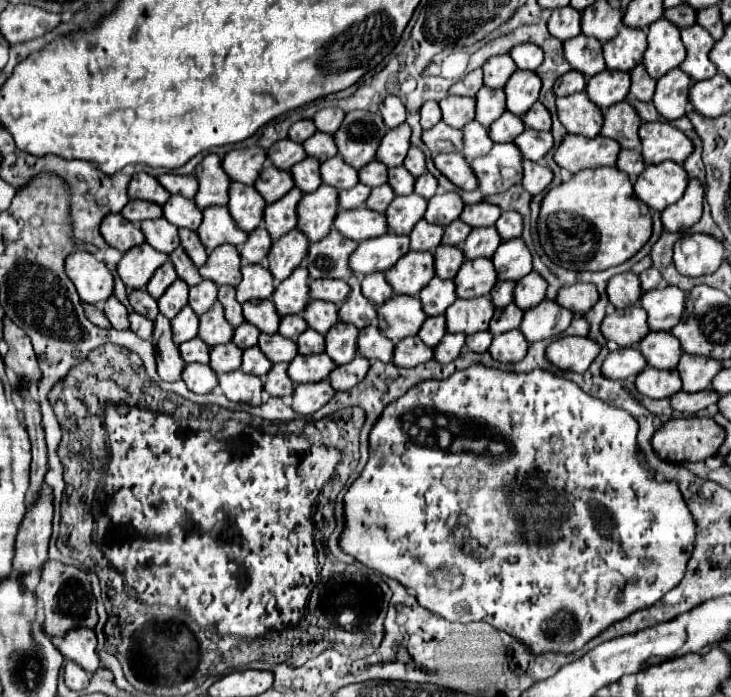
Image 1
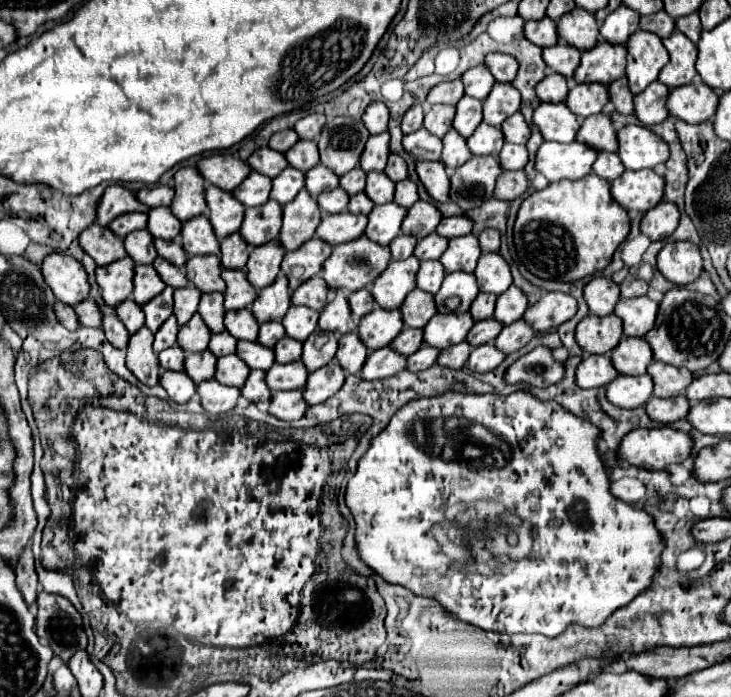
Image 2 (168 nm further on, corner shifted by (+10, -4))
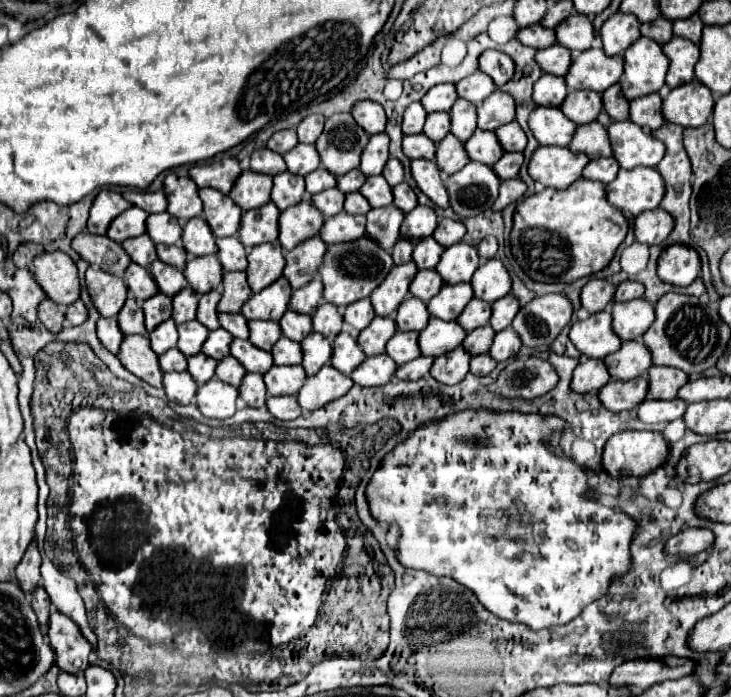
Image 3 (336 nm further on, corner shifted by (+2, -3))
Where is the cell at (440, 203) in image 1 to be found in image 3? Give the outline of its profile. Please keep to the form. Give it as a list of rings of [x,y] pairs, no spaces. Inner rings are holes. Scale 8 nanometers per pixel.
[[[417,206],[409,214],[405,214],[405,220],[401,224],[401,232],[407,236],[407,240],[423,240],[431,236],[437,228],[437,214],[429,206]]]

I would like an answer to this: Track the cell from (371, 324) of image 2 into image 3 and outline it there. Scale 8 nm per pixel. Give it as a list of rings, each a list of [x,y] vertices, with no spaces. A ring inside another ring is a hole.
[[[375,316],[373,322],[365,330],[361,330],[357,342],[367,356],[377,356],[377,354],[385,352],[385,344],[389,342],[389,338],[395,332],[397,332],[397,324],[393,318]]]

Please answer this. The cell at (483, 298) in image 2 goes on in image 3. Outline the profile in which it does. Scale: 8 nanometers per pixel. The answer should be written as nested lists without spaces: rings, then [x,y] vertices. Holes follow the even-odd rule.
[[[473,298],[467,308],[463,310],[463,314],[457,318],[457,322],[467,330],[475,330],[479,326],[485,326],[489,324],[489,318],[491,318],[491,304],[485,302],[485,300],[479,300],[479,298]]]

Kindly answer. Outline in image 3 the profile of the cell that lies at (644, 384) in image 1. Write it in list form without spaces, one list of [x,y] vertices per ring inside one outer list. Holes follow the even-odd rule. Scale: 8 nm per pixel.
[[[633,378],[633,380],[609,380],[599,390],[599,400],[611,412],[625,412],[637,408],[649,392],[647,378]]]

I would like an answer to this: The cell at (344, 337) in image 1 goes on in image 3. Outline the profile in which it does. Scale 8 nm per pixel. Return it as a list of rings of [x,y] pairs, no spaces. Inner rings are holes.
[[[311,332],[303,342],[303,368],[307,376],[313,376],[321,366],[329,364],[333,356],[333,342],[317,332]]]

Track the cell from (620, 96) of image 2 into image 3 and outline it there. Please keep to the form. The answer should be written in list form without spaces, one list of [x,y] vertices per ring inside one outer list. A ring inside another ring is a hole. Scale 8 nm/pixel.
[[[613,84],[603,92],[603,104],[613,120],[629,120],[629,100],[621,92],[621,84]]]

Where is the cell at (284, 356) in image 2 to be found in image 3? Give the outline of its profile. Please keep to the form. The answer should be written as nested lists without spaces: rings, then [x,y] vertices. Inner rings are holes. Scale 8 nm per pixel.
[[[281,336],[277,340],[277,344],[271,350],[275,364],[285,366],[285,364],[301,364],[303,360],[303,352],[301,352],[301,344],[295,340],[289,340],[285,336]]]

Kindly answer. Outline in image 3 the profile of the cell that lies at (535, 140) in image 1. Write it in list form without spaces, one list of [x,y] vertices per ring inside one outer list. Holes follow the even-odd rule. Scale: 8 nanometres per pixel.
[[[505,152],[501,156],[501,160],[493,166],[493,170],[497,172],[499,178],[515,178],[519,176],[519,170],[523,166],[523,154],[521,152]]]

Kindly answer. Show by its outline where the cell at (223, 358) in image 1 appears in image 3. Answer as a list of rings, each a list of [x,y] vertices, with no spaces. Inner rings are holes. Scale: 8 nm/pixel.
[[[203,352],[187,358],[187,372],[197,380],[199,386],[215,376],[215,368],[217,368],[217,360],[205,356]]]

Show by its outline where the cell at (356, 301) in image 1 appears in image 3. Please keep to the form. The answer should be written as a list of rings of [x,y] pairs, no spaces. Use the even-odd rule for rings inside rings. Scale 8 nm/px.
[[[323,302],[317,312],[313,314],[313,330],[327,336],[335,338],[343,330],[343,314],[335,304]]]

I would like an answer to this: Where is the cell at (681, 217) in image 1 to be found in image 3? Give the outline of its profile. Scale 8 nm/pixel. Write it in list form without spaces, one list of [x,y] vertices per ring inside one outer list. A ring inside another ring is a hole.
[[[661,208],[641,212],[635,218],[635,240],[643,244],[659,244],[673,230],[673,216],[669,212],[661,212]]]

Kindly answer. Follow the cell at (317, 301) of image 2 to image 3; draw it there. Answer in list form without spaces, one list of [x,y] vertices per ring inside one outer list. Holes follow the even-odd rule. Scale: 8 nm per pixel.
[[[319,278],[311,280],[307,286],[299,288],[291,296],[291,310],[297,310],[301,314],[313,314],[323,298],[323,284]]]

